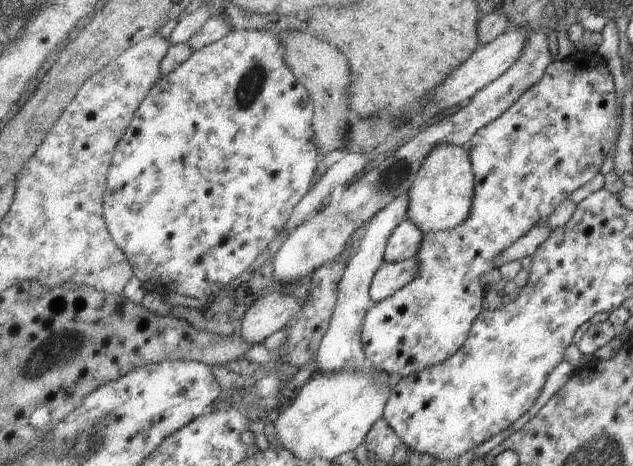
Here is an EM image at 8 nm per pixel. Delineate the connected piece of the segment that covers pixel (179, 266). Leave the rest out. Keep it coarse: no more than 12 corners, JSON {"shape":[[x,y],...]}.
{"shape":[[274,30],[149,92],[104,216],[208,300],[305,199],[316,105]]}

